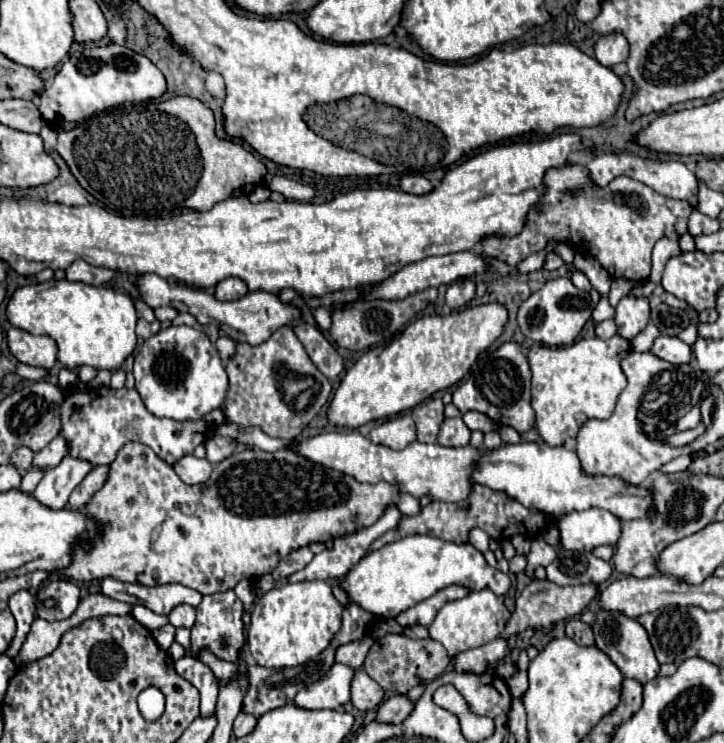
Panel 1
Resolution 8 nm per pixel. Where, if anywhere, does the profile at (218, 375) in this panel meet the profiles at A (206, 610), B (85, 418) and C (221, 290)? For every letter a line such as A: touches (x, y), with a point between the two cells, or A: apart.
A: apart
B: touches (161, 416)
C: apart

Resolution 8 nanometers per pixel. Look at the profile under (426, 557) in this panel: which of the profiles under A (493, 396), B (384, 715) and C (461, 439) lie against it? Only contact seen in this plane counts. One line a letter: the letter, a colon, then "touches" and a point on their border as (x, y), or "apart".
A: apart
B: apart
C: apart

